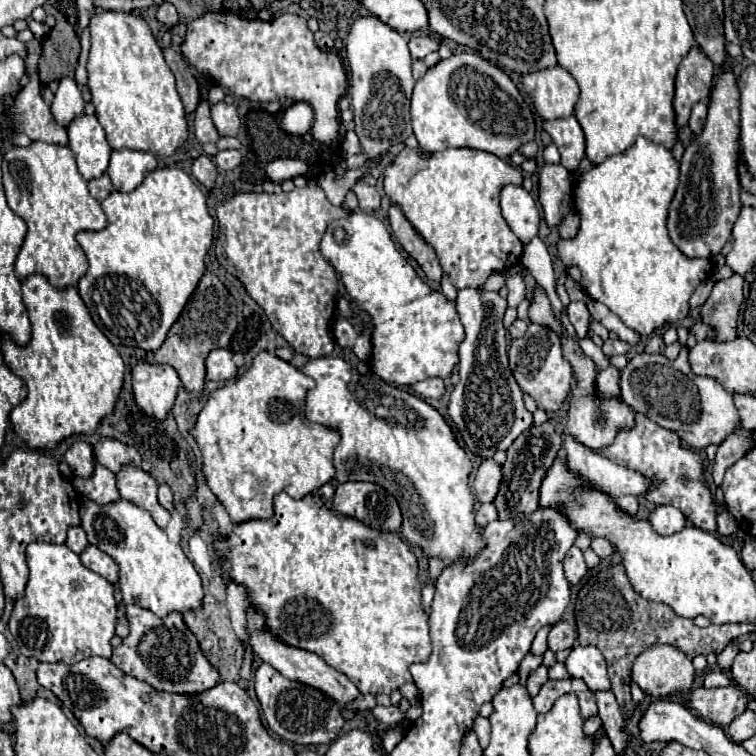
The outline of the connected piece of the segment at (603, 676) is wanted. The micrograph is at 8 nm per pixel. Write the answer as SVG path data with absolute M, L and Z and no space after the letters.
M575 646L565 660L571 678L581 678L593 692L609 690L609 676L605 672L605 658L595 646Z

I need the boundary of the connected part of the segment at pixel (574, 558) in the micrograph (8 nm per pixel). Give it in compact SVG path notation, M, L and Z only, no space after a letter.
M577 546L569 548L567 556L563 558L563 568L565 568L565 576L571 584L577 584L585 576L587 566L585 566L585 560L583 560L583 552Z

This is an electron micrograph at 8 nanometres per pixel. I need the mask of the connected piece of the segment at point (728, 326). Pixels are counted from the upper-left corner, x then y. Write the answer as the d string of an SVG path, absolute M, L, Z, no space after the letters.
M733 274L727 280L719 280L713 286L709 300L701 306L701 320L715 328L713 338L719 338L721 342L737 336L739 310L745 300L743 282L745 280L741 274Z

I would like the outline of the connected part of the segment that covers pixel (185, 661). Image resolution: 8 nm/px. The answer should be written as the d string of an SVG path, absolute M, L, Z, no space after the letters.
M135 604L125 606L125 614L129 618L131 632L121 646L113 648L111 656L111 662L119 670L149 682L157 690L181 694L203 692L219 682L219 674L215 674L215 668L207 662L207 658L203 658L199 642L195 642L195 636L191 634L191 630L187 630L179 612L169 614L169 628L151 610L145 610Z

